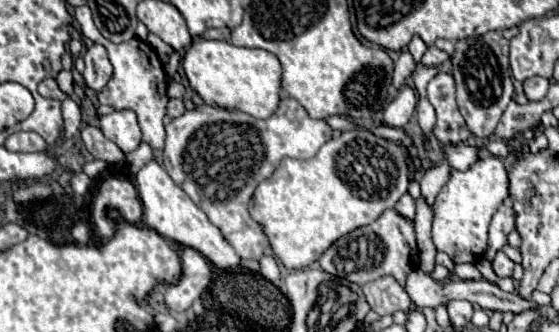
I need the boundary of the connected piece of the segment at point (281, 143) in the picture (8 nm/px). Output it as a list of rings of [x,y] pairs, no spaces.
[[[282,97],[278,111],[260,121],[242,111],[228,111],[210,105],[198,105],[194,111],[186,111],[166,125],[166,145],[164,145],[164,169],[172,181],[186,191],[186,195],[208,215],[208,219],[222,231],[224,239],[234,247],[234,251],[244,259],[258,259],[268,249],[268,239],[258,221],[248,213],[248,201],[264,179],[268,179],[284,157],[310,159],[318,149],[332,137],[332,129],[326,121],[312,119],[306,109],[292,97]]]

